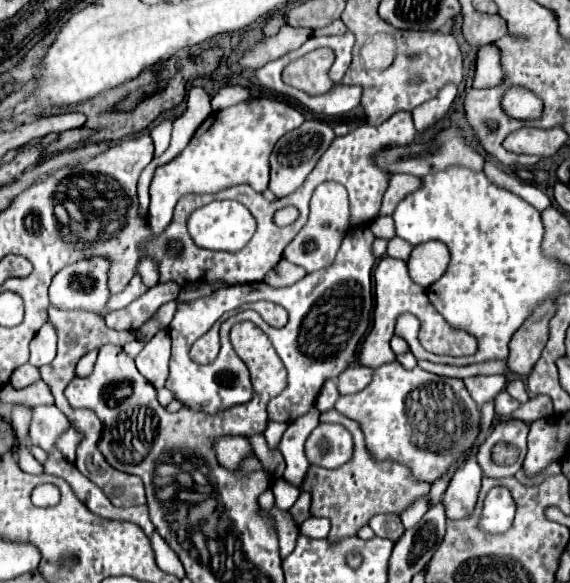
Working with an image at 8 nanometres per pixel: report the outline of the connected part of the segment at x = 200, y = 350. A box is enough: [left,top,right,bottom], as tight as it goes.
[190,310,239,364]

